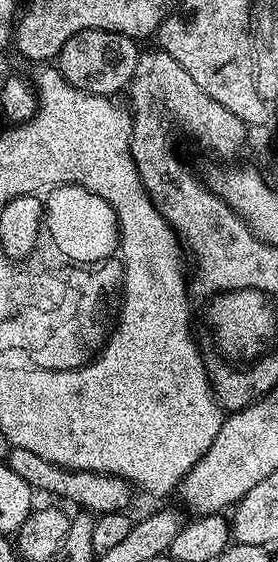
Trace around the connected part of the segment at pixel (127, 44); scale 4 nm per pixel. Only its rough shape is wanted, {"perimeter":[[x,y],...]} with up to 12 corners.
{"perimeter":[[77,31],[57,68],[73,87],[114,98],[141,49],[113,31]]}

